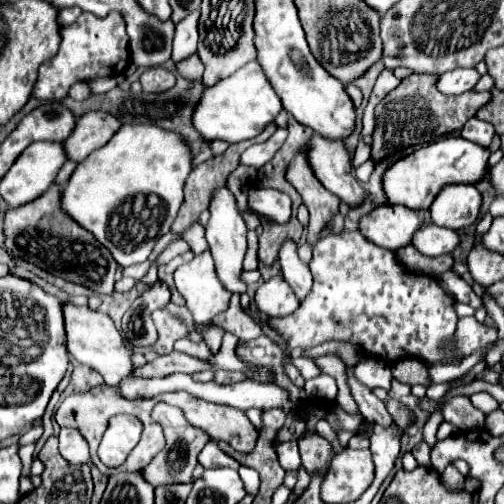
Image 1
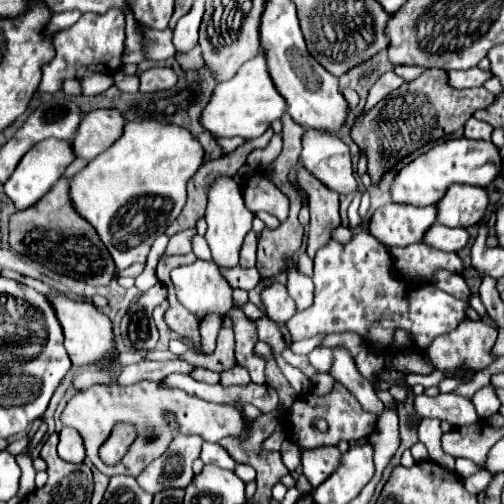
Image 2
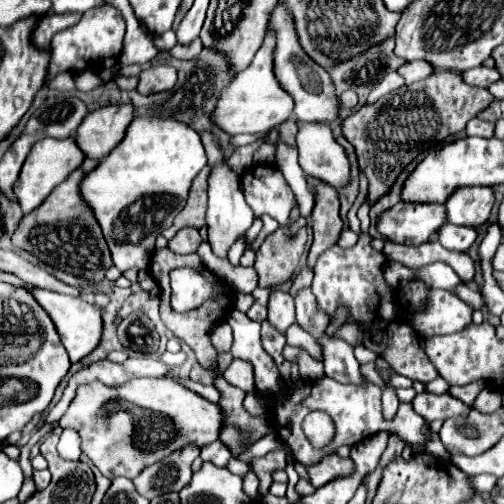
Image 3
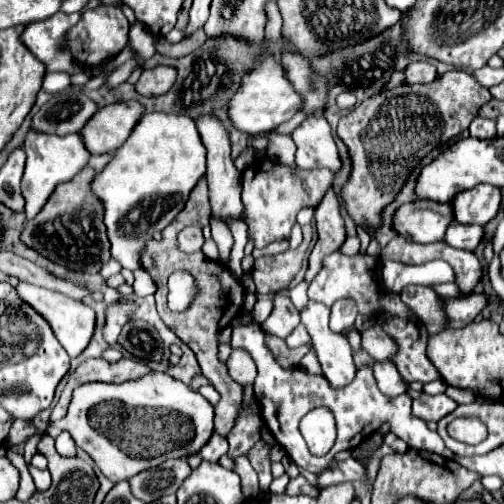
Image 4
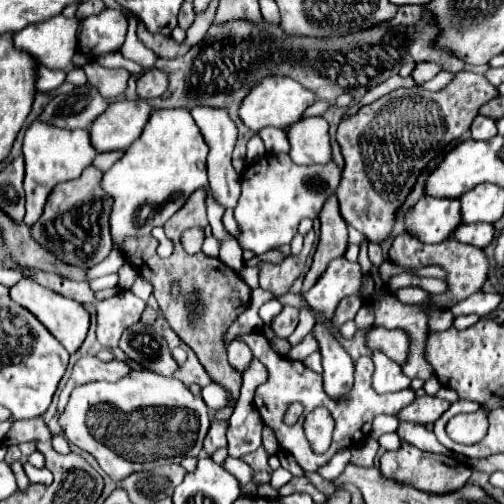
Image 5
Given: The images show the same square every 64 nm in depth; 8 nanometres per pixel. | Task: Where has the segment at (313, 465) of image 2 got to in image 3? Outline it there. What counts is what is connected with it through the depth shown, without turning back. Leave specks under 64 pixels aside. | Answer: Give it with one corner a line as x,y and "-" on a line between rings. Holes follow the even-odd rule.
338,454
332,456
324,456
320,464
316,466
308,466
308,474
310,474
310,482
314,488
320,488
336,478
342,476
350,476
354,472
354,464
352,460
342,460

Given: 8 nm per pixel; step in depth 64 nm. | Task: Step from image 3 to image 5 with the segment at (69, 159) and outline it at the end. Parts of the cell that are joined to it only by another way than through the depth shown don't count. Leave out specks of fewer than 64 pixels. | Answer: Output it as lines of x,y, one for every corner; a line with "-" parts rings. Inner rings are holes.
32,122
24,134
24,162
26,162
26,178
24,178
24,190
26,190
26,226
32,228
32,224
42,216
46,198
50,190
66,180
74,180
82,174
84,168
88,168
96,156
96,148
92,148
90,132
88,130
66,130
56,128
48,122

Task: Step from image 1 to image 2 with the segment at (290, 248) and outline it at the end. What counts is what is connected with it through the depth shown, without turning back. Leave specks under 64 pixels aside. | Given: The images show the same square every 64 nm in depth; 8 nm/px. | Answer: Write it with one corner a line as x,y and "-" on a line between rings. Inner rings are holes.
294,262
288,264
288,294
294,298
296,302
296,310
302,312
306,308
312,306
314,300
314,284
308,276
302,276
296,268

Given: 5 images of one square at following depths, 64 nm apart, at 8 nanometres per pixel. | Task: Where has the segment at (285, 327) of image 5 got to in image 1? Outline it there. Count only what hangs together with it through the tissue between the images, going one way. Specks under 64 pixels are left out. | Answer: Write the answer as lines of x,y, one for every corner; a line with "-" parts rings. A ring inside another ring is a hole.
272,276
256,290
256,304
260,312
264,312
270,318
284,318
300,306
292,288
288,286
288,282
282,280
282,276

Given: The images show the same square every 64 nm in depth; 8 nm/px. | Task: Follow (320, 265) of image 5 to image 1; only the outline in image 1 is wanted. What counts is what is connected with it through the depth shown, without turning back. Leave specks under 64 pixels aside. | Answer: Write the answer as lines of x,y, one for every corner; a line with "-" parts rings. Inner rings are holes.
304,146
298,156
292,160
288,172
286,172
286,180
300,192
304,204
310,210
310,224
308,224
308,238
306,242
310,244
310,248
316,246
316,242
320,240
320,232
332,224
334,216
338,214
338,204
340,198
332,196
332,192
328,192
320,180
316,180
312,168
308,168
308,160
304,158
304,152
308,148

